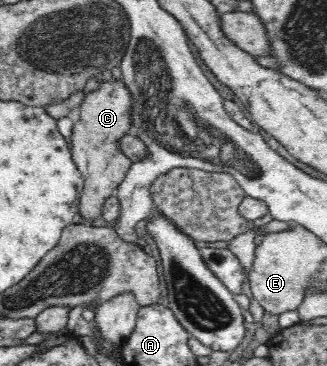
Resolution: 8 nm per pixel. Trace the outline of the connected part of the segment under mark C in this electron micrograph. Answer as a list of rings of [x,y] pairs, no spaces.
[[[105,75],[99,79],[97,89],[85,94],[81,105],[80,120],[73,125],[73,133],[71,141],[69,142],[71,154],[77,169],[81,172],[84,182],[84,188],[81,192],[79,201],[79,212],[87,217],[88,223],[100,218],[102,215],[102,207],[105,200],[117,189],[117,186],[124,180],[124,177],[132,165],[132,161],[123,154],[119,141],[129,133],[129,129],[133,125],[133,94],[129,87],[125,86],[120,78],[113,78],[110,75]]]

